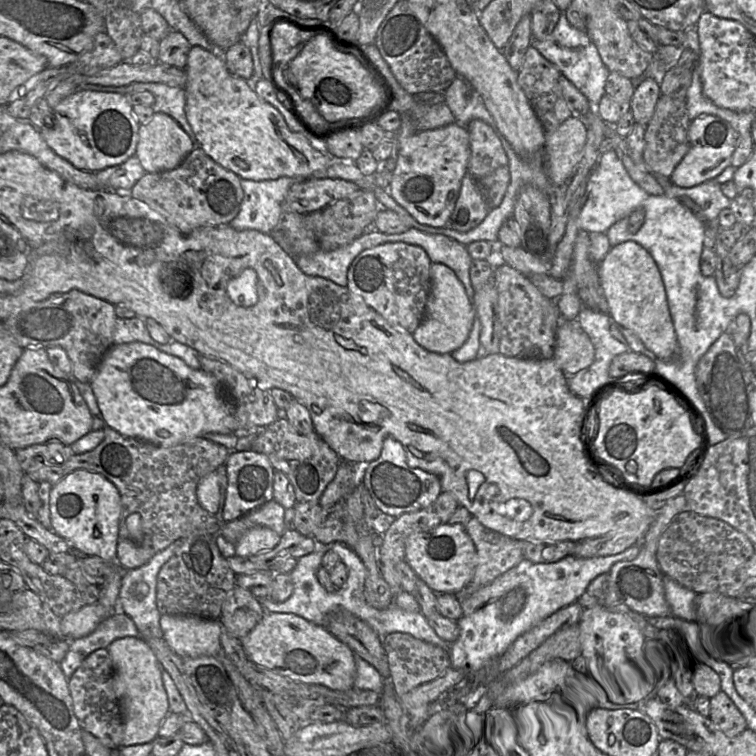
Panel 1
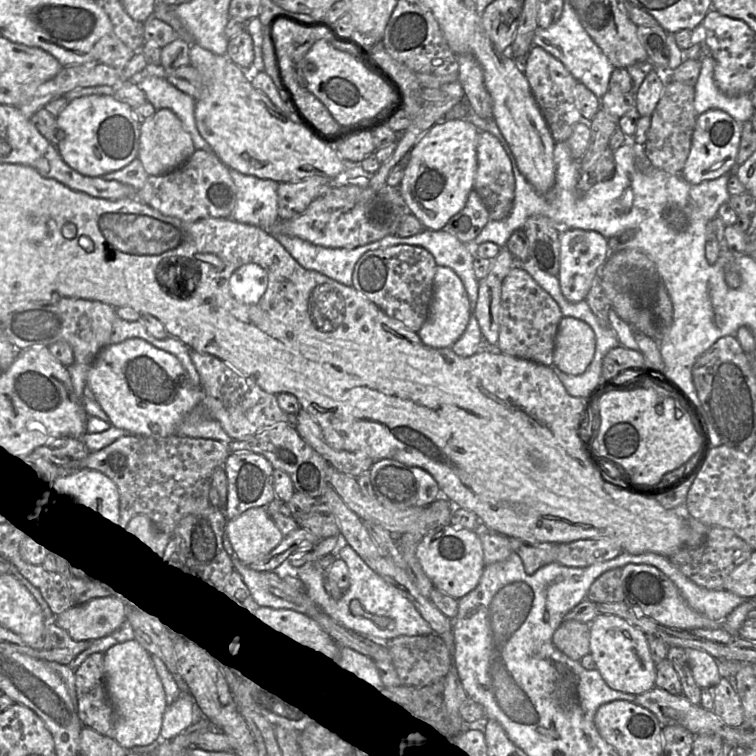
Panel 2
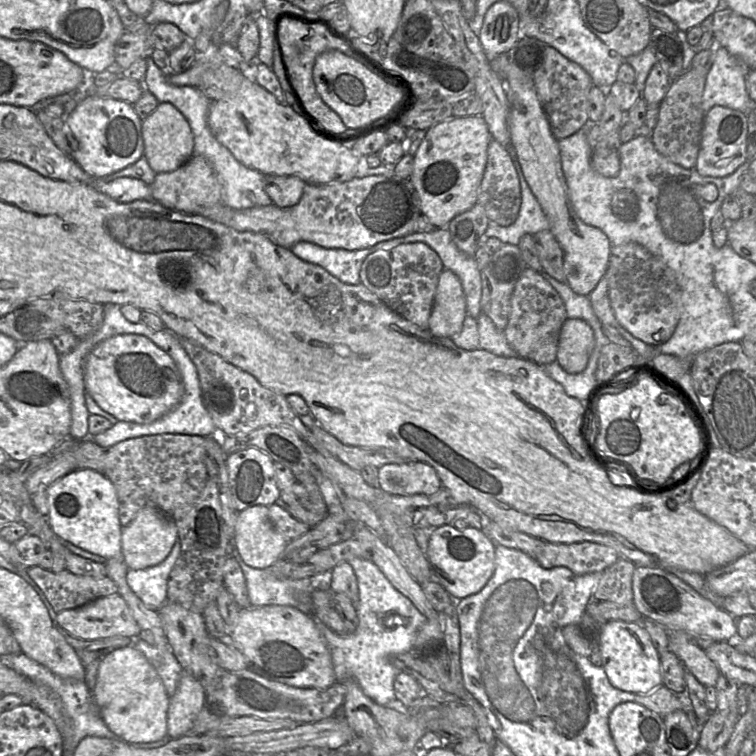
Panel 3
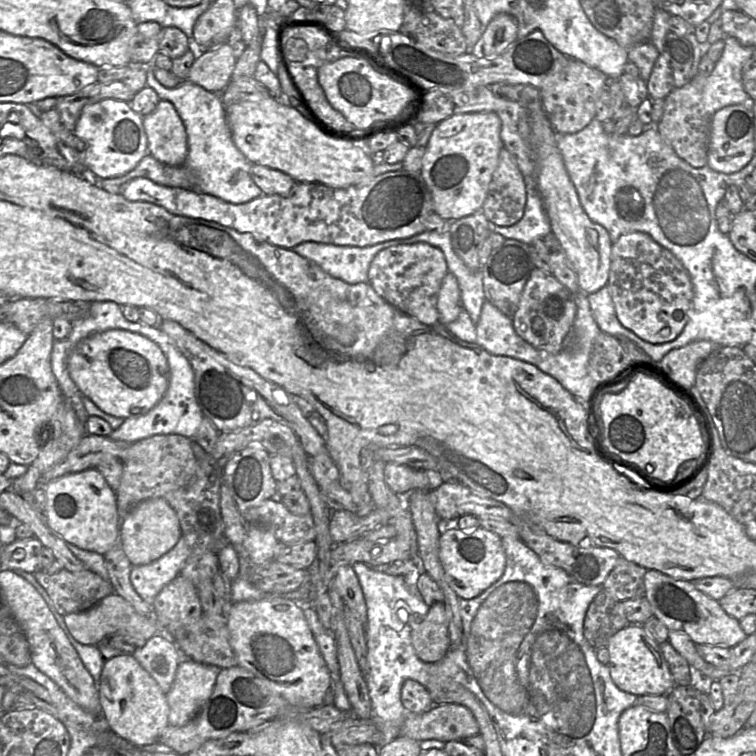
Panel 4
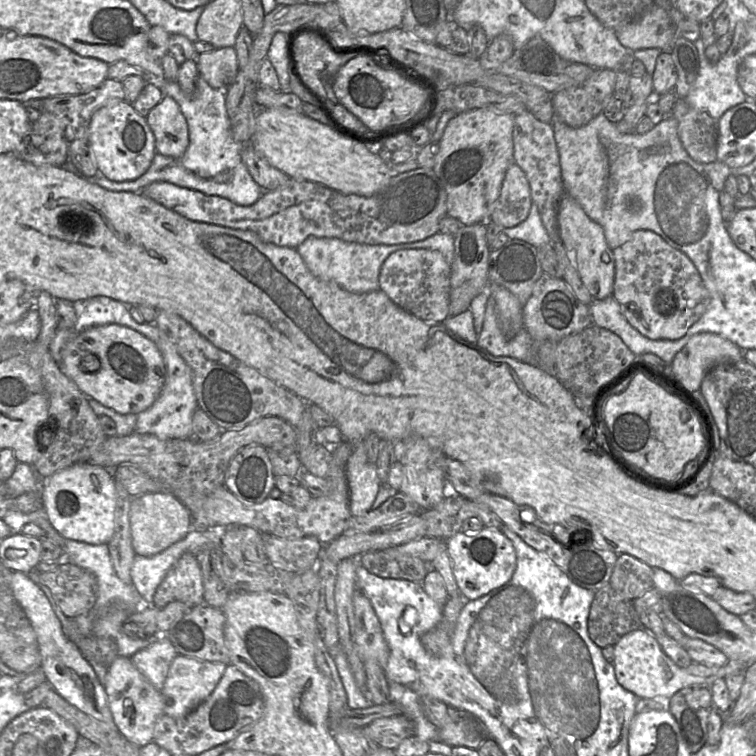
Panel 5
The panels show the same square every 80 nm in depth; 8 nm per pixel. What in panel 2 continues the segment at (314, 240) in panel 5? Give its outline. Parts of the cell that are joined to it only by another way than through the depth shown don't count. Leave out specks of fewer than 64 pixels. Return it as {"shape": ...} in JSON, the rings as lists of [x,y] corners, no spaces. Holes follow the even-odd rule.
{"shape":[[[285,233],[275,234],[275,238],[303,268],[319,272],[346,286],[353,284],[353,271],[360,257],[368,251],[377,250],[377,247],[370,249],[368,245],[329,248]]]}

